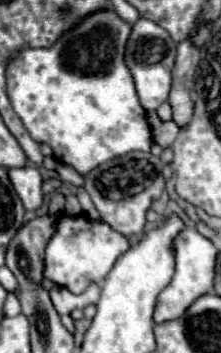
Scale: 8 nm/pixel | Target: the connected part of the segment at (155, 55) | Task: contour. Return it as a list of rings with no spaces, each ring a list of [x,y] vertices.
[[[139,18],[133,26],[131,26],[131,36],[127,40],[125,46],[125,64],[135,80],[135,88],[137,88],[137,96],[141,106],[151,112],[157,110],[169,96],[169,88],[171,88],[171,70],[173,70],[173,62],[175,62],[175,52],[177,46],[171,40],[171,36],[155,22]]]

